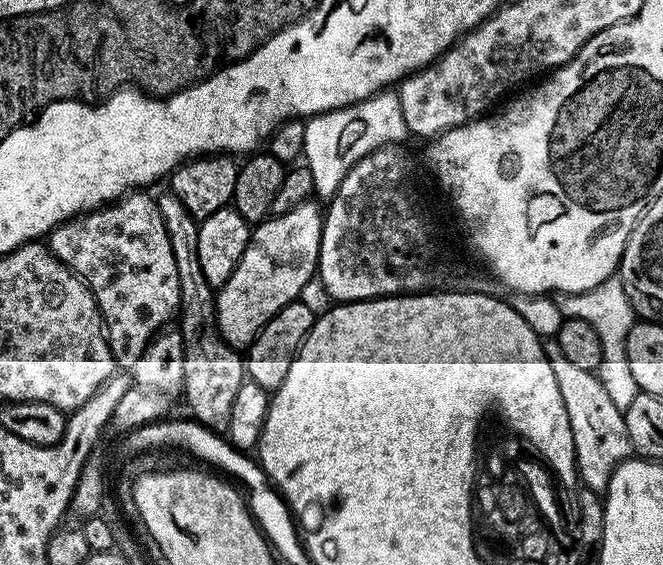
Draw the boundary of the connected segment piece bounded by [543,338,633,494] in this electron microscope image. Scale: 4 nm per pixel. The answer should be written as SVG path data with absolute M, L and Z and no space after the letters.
M555 339L543 341L544 353L554 370L558 382L558 391L562 393L562 402L566 402L566 414L570 418L570 430L574 434L574 454L576 455L576 475L579 483L592 492L607 493L608 483L614 470L623 460L633 455L630 434L626 434L624 414L614 406L613 400L606 395L599 375L573 366L556 345Z

